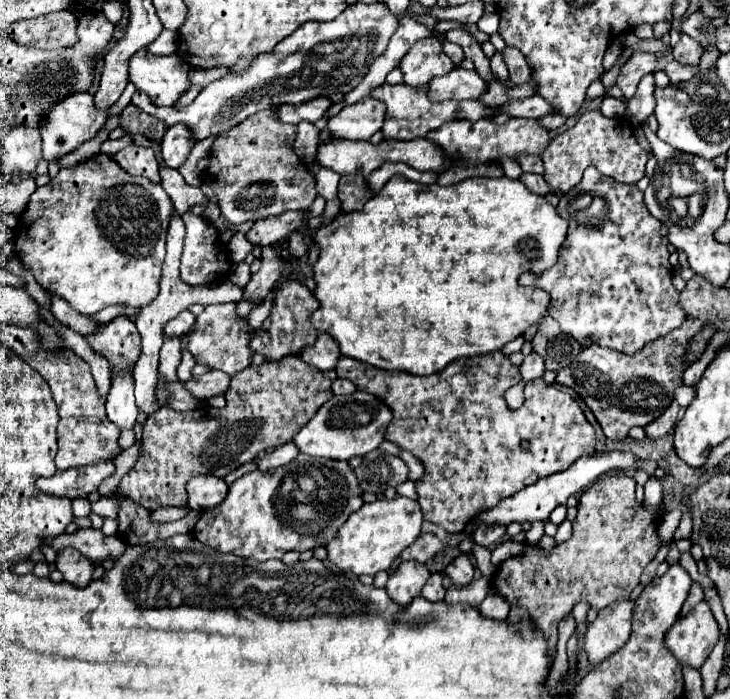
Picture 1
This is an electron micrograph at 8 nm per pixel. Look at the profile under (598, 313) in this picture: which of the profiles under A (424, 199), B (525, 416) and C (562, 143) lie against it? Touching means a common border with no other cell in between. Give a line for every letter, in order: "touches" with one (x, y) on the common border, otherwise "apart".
A: touches (547, 269)
B: apart
C: touches (601, 174)

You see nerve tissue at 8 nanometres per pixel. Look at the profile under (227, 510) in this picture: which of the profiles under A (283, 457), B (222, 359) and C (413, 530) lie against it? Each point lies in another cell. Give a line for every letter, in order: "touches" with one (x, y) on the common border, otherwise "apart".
A: touches (278, 466)
B: apart
C: touches (343, 523)

